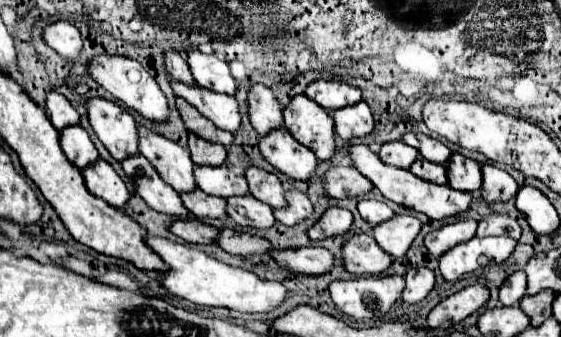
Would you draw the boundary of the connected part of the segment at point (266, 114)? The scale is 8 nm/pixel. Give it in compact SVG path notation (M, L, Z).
M261 83L251 85L245 101L251 125L259 135L267 135L271 129L283 125L283 107L279 105L269 87Z

